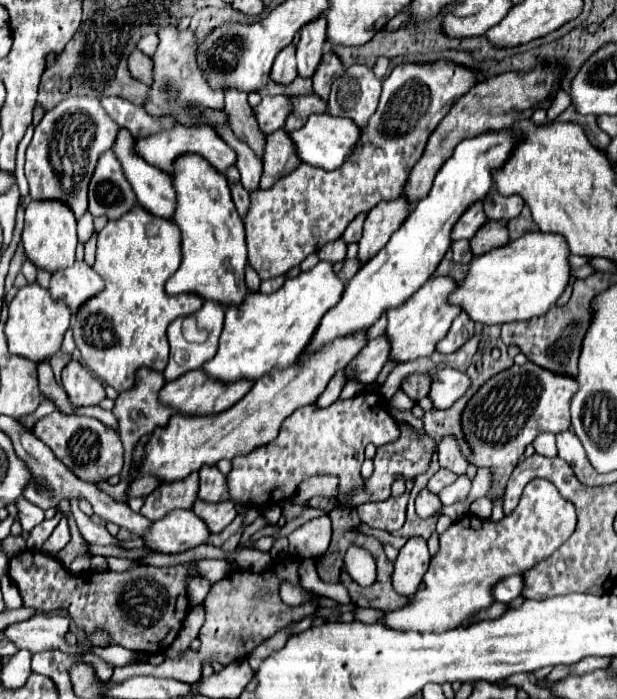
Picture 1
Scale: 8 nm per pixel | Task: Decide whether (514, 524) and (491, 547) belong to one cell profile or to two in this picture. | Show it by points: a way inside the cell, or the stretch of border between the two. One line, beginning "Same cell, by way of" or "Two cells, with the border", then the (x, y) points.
Same cell, by way of (507, 535)

